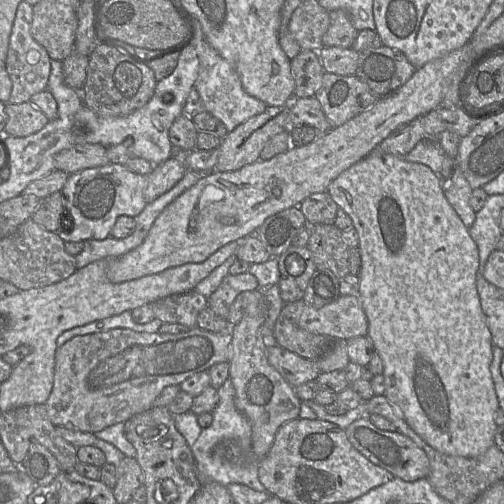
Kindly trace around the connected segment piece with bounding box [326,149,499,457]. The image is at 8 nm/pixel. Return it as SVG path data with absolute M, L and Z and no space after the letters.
M374 150L336 177L327 191L339 208L351 218L359 237L361 270L359 277L359 300L368 320L368 337L373 342L384 364L385 396L404 414L408 425L437 451L452 456L477 457L494 445L497 424L494 419L499 402L492 379L490 365L493 359L493 343L487 319L482 311L476 286L479 268L477 244L456 211L446 199L440 178L428 166L409 162L403 157Z

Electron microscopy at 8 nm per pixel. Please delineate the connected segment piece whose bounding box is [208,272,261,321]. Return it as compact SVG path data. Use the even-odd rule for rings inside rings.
M250 272L238 275L228 274L219 287L208 298L208 306L214 313L228 321L230 307L236 297L245 291L261 289L257 278Z

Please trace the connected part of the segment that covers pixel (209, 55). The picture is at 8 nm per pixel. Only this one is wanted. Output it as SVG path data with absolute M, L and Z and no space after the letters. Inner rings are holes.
M195 24L192 44L199 60L199 72L194 87L200 95L204 109L219 119L228 132L231 132L249 118L265 111L267 105L244 91L236 70L209 45L199 24Z

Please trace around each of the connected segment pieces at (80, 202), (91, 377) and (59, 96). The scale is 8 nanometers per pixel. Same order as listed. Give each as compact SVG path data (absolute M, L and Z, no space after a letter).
M108 163L104 166L87 168L70 174L62 188L66 200L66 215L72 221L69 230L56 232L64 242L104 240L111 236L111 230L121 215L137 217L146 206L144 191L147 176L137 174L123 164Z
M197 326L178 334L145 333L116 328L75 336L56 349L53 388L46 402L47 414L56 427L96 434L151 409L165 387L180 386L187 378L208 371L215 364L230 362L231 358L232 327L226 334L213 333Z
M51 59L51 72L48 79L47 89L52 93L58 105L59 118L76 119L75 113L83 106L81 90L75 90L64 81L62 61Z

